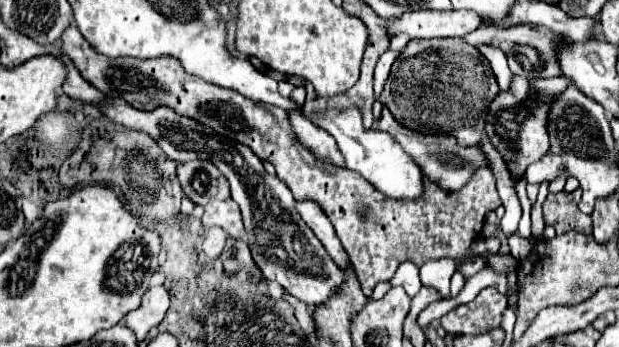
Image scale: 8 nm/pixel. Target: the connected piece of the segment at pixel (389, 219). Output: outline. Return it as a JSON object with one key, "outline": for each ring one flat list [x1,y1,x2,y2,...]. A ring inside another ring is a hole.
{"outline":[[69,24,69,28,65,28,63,36,61,36,61,52,67,54,73,64,77,66,77,70,81,72,81,76,95,86,97,90,101,90,105,96,111,98,123,98,127,102,159,102,165,104,167,108,173,108,177,114,181,116,191,116,195,120,199,120,201,124,213,128,215,132,221,132,221,136,229,136,229,140,239,140,241,144,249,146,253,150,255,156,269,160,275,170,277,176,291,188,295,200,313,200,317,202,317,206,327,214,327,218,331,220,331,224,335,226,335,232,345,248,345,252,349,254,349,260,357,272,361,290,365,292,365,296,371,296,373,288,377,282,383,280,391,280,397,266,403,260,411,260,417,266,423,266,427,260,437,260,437,258,471,258,473,254,469,252,471,242,477,238,477,234,481,234,483,228,483,218,489,210,495,210,497,206,501,206,501,200,497,196,495,190,495,180,493,174,487,168,477,168,477,172,473,172,473,178,469,180,469,184,465,188,461,188,461,192,445,192,443,188,431,188,427,190,421,198,417,200,393,200,381,192,377,192,363,176,359,176,357,172,351,172,347,168,329,164,329,160,321,160,315,158,313,152,307,152,307,148,297,140,291,124,289,124,289,116,285,110,271,106,271,104,257,104,245,96,241,96,239,92,209,84,193,74,187,74,185,68,181,66,181,62,173,56,157,56,157,58,149,58,149,60,139,60,139,58,107,58,103,54,97,54,95,50,91,50,85,44,85,38,81,36,81,32,77,30,75,24]]}

